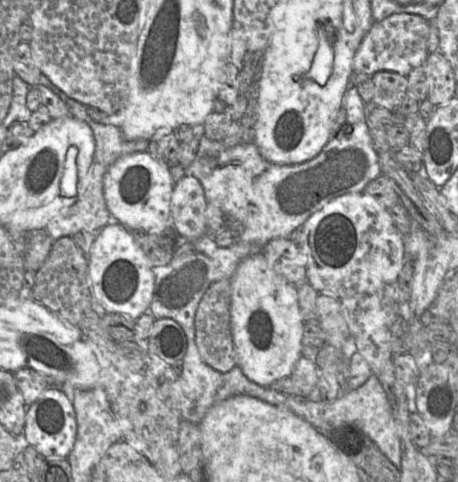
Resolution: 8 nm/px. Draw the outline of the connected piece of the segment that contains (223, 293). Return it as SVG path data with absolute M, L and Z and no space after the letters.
M230 279L212 283L203 295L195 315L195 339L203 361L214 370L226 373L236 366L236 354L231 331Z

